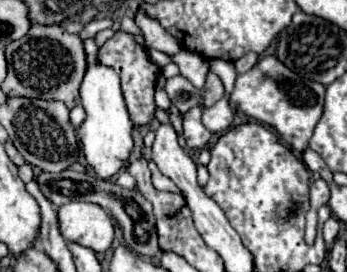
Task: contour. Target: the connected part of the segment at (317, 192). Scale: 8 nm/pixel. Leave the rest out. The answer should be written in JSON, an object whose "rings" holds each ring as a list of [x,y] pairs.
{"rings":[[[318,178],[312,182],[310,186],[310,202],[312,202],[312,210],[328,204],[328,198],[330,198],[330,188],[328,188],[328,182],[324,178]]]}

